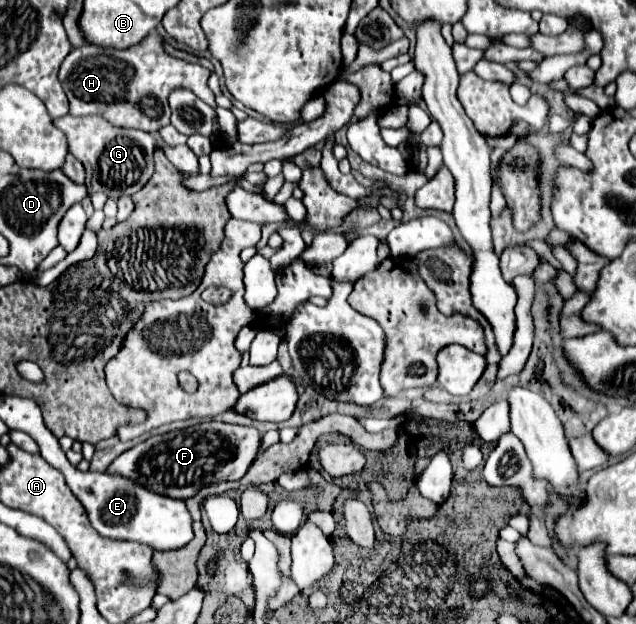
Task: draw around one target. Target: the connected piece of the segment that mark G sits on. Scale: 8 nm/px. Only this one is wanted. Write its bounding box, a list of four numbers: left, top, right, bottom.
[54,115,154,199]

